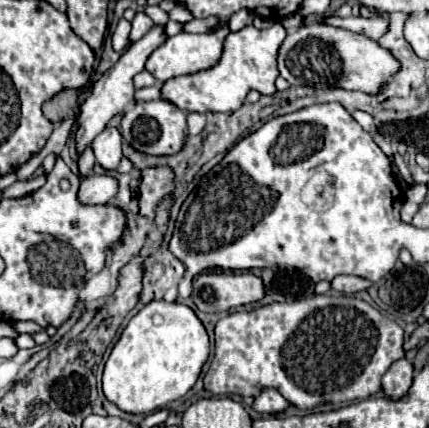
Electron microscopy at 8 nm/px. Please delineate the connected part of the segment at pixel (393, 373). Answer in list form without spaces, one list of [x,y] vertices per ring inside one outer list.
[[[403,357],[395,361],[383,375],[383,391],[391,399],[401,399],[413,383],[413,365]]]

